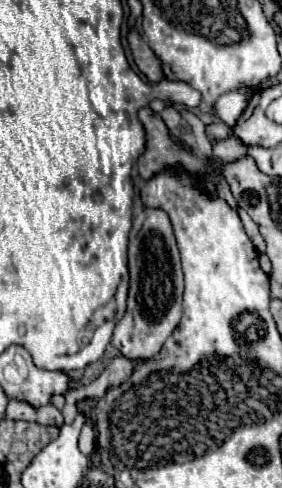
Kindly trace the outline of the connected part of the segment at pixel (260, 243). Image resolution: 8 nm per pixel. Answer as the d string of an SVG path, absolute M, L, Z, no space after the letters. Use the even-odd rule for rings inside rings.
M238 207L237 213L244 225L246 234L248 235L249 239L252 241L253 245L256 247L256 249L260 254L265 253L266 243L262 238L256 223L254 223L254 221L251 219L248 213L246 213L246 211L241 209L240 207Z

